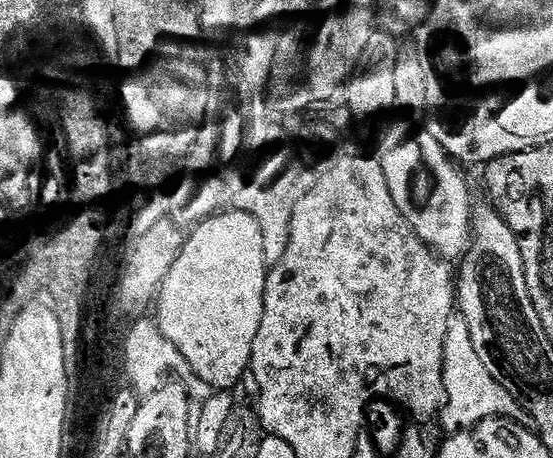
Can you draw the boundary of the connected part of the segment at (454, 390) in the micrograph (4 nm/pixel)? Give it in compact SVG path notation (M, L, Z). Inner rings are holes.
M452 316L449 320L449 328L445 332L445 348L443 349L443 383L447 389L446 401L460 402L463 406L475 410L479 406L480 419L507 418L511 422L523 422L525 415L523 409L489 376L485 364L477 356L473 348L473 336L469 336L469 324L461 316Z

